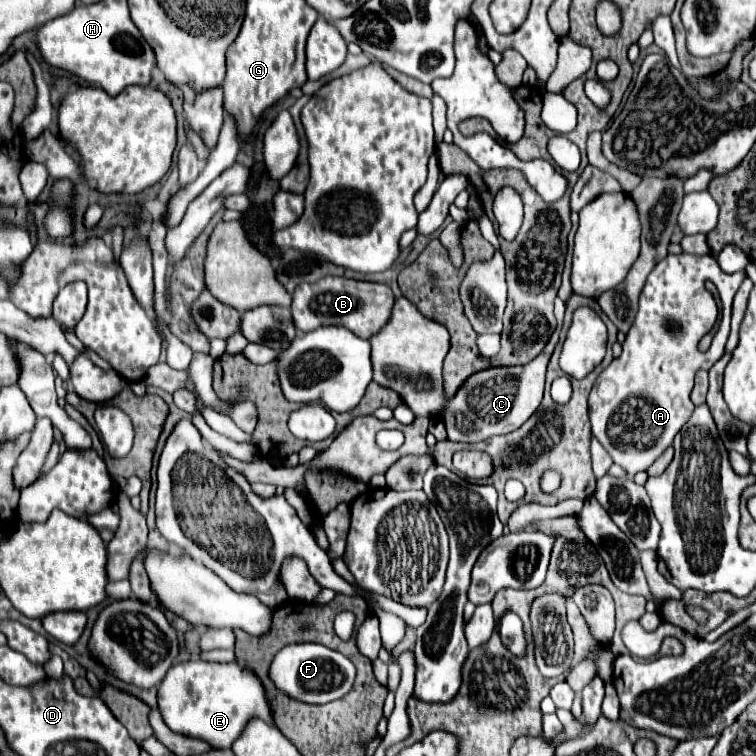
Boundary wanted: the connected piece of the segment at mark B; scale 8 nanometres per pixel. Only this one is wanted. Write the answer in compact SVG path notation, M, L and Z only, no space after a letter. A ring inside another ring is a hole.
M325 277L317 283L301 283L293 293L293 323L299 333L309 333L321 325L339 325L347 327L361 339L369 339L389 323L393 313L395 295L389 285L373 283L373 281L359 281L347 277Z

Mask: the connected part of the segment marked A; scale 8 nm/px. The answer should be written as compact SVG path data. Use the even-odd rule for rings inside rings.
M681 253L667 255L663 261L659 261L643 287L639 313L633 327L627 333L621 357L613 359L611 365L601 371L589 393L589 417L593 437L601 441L601 445L609 451L613 461L621 465L629 475L647 471L653 465L653 461L673 443L675 435L681 431L685 421L689 421L695 409L695 405L691 403L695 373L699 369L711 369L717 363L717 359L723 357L725 345L711 345L705 353L697 349L699 339L715 327L720 314L713 295L705 287L707 279L715 283L719 293L737 293L741 281L745 279L745 273L727 275L725 271L721 271L717 259L711 255L699 257Z

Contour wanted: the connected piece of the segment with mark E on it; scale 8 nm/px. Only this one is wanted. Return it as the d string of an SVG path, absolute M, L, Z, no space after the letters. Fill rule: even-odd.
M203 659L179 663L171 667L161 681L157 701L169 729L181 735L199 737L215 749L231 749L251 717L261 717L263 721L269 721L269 725L275 725L265 685L257 681L249 669L241 669L237 663L213 663Z

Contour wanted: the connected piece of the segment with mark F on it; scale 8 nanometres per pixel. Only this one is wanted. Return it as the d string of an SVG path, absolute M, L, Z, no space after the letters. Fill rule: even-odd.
M293 643L283 647L273 659L269 673L273 683L289 697L313 705L325 705L343 699L353 689L355 679L353 663L339 651L333 651L319 643Z

